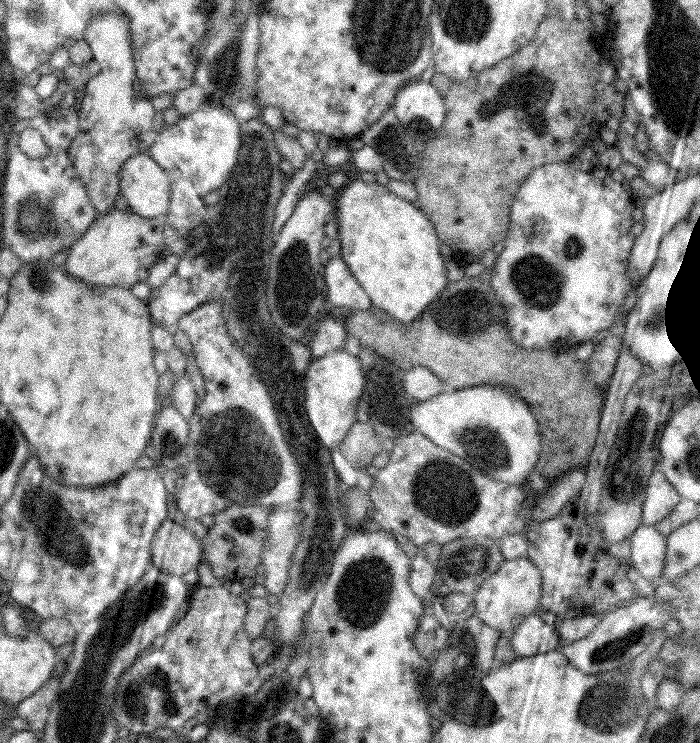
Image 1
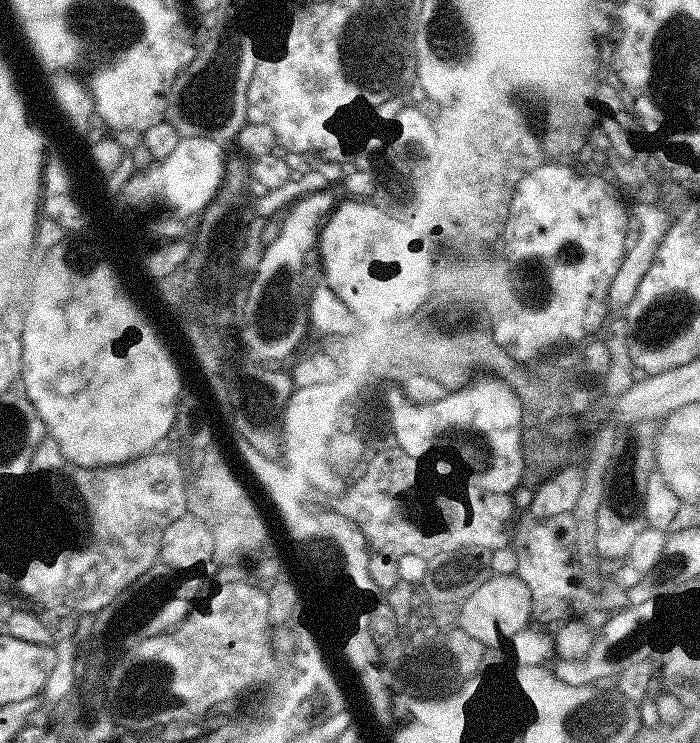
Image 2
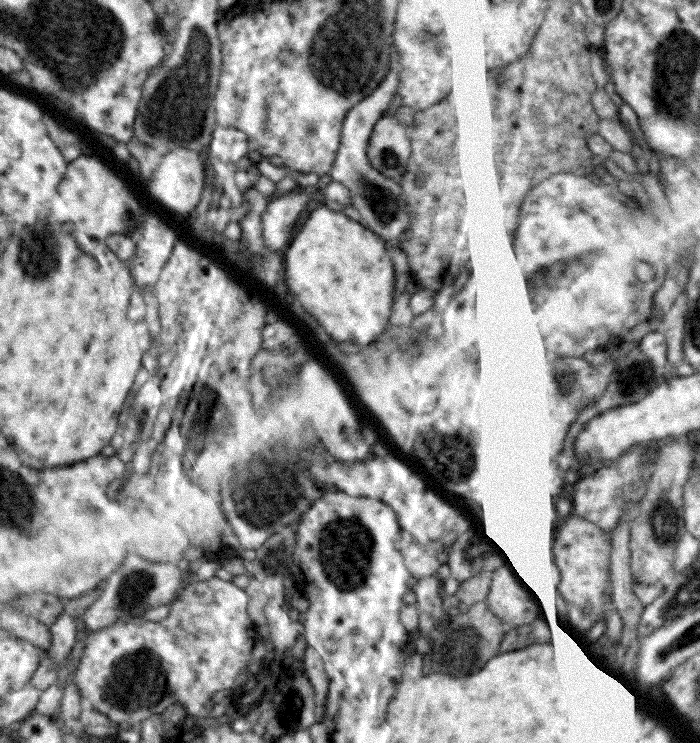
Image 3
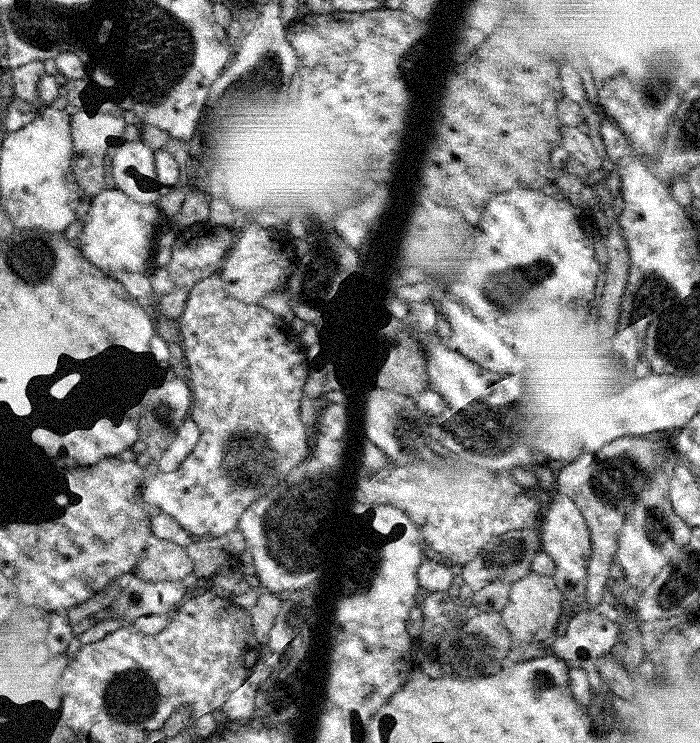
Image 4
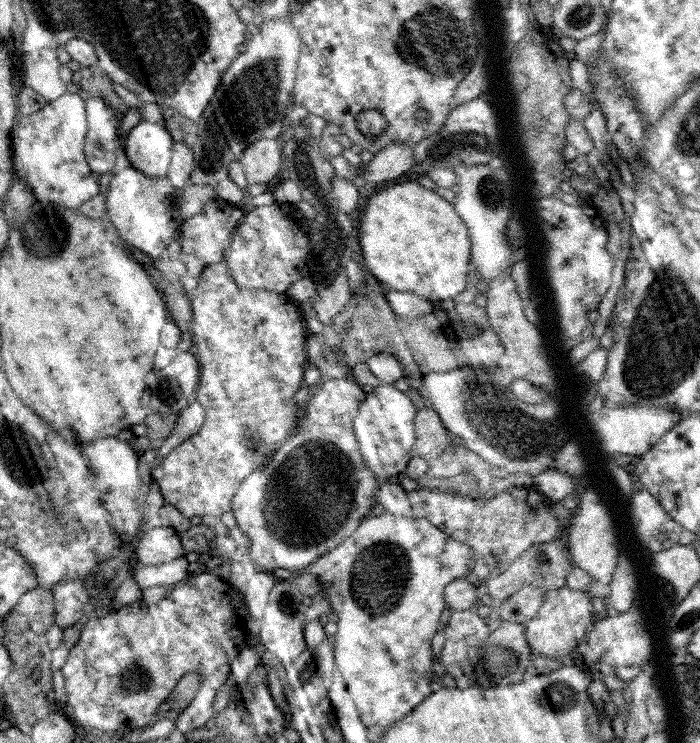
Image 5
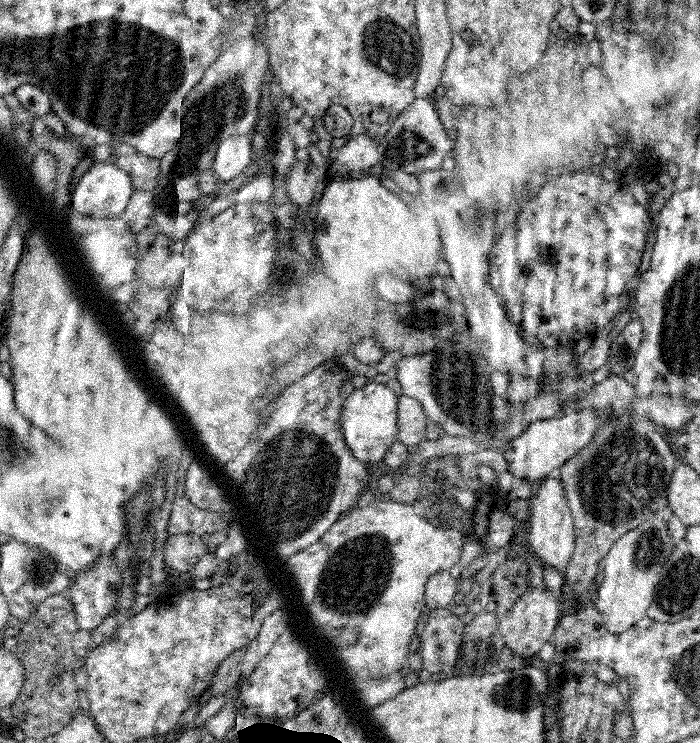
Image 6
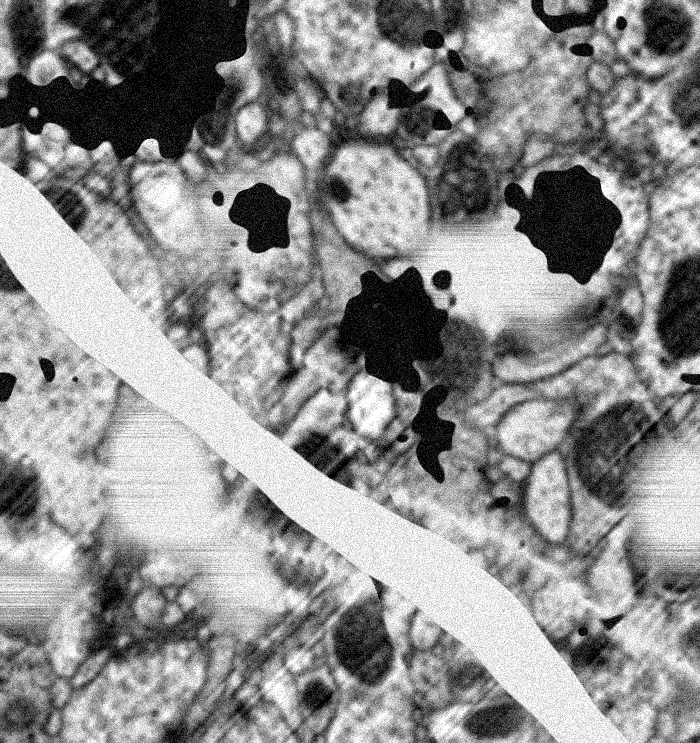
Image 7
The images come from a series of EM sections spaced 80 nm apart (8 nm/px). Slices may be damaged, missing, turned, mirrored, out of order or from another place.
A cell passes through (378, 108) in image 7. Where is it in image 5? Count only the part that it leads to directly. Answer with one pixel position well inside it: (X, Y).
(396, 160)

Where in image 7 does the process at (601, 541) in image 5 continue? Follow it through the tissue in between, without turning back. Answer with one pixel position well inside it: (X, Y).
(548, 501)

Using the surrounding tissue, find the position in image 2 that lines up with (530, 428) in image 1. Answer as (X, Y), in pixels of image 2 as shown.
(519, 436)

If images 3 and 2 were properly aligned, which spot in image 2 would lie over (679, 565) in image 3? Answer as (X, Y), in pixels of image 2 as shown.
(647, 554)

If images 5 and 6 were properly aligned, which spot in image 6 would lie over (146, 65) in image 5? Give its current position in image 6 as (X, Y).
(107, 106)

